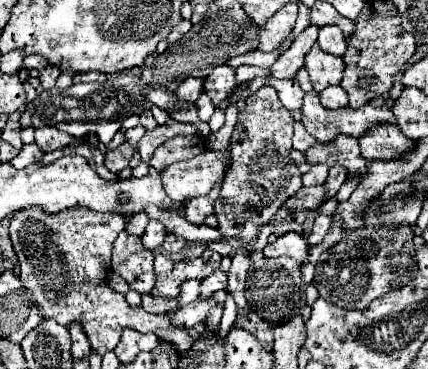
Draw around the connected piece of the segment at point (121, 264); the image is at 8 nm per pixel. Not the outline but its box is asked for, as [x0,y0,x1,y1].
[111,231,153,293]

